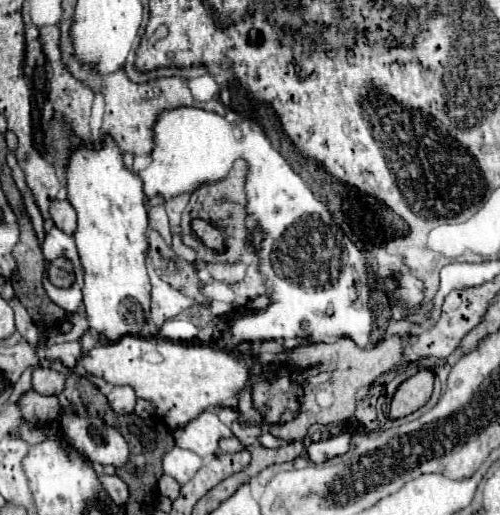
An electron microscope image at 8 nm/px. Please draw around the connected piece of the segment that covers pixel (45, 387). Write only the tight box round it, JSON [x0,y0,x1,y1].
[33,367,67,395]

